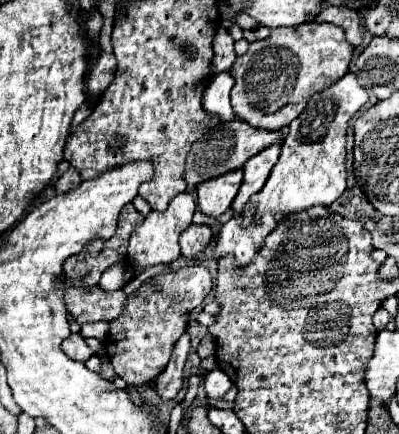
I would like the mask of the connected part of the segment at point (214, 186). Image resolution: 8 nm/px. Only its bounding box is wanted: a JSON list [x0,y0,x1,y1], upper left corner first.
[197,170,243,216]

